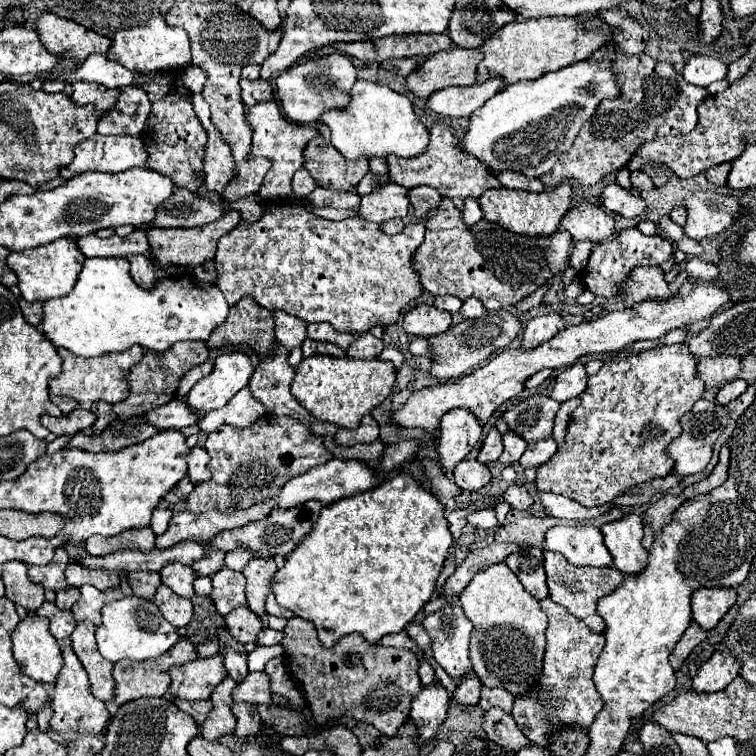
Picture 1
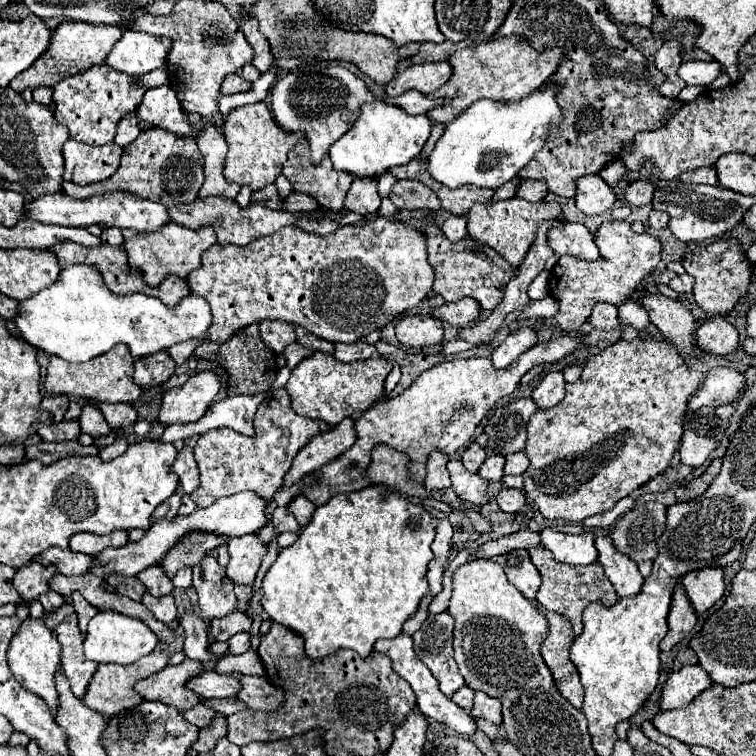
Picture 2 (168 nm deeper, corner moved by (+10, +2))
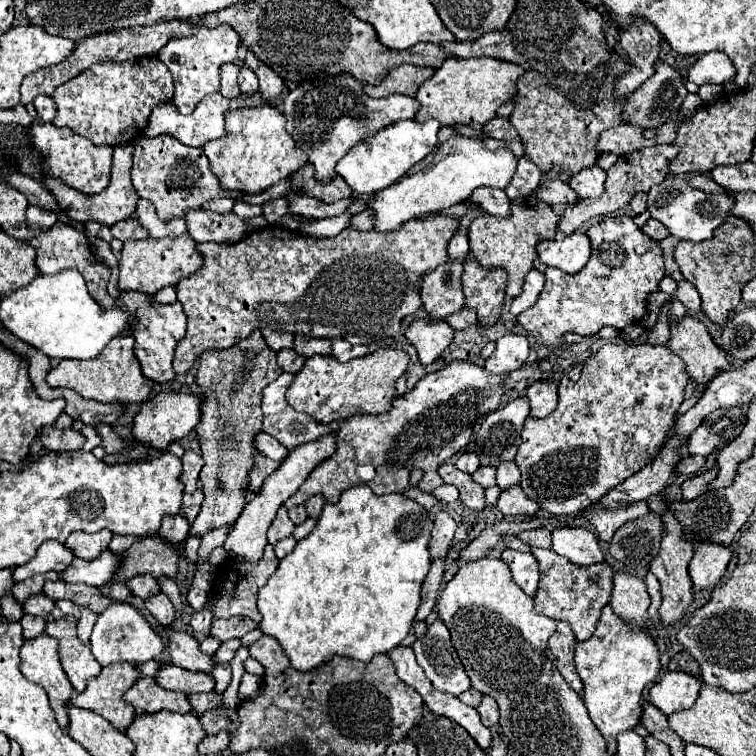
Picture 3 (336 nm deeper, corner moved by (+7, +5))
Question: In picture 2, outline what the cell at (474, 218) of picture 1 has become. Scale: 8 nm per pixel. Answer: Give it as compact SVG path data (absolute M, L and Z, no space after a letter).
M464 215L448 217L442 225L442 231L450 241L460 241L462 237L466 237L466 217Z

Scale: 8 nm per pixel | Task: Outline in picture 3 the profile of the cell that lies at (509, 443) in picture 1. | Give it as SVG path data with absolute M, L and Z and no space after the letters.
M481 466L475 474L473 474L473 482L477 482L483 488L489 488L495 484L495 468L489 466Z

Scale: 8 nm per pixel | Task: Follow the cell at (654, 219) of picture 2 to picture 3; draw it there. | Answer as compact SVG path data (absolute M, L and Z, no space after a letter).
M649 220L641 230L643 230L649 238L653 238L655 242L661 242L663 238L669 236L669 232L665 232L665 226L663 226L663 224L657 224L657 220Z

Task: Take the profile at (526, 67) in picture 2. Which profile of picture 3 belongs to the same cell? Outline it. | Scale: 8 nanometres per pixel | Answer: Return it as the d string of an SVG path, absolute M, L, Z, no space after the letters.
M485 56L467 60L445 60L445 64L419 86L415 98L419 100L421 110L415 114L415 120L425 122L429 118L435 118L443 126L483 126L495 116L499 106L513 98L513 94L517 92L515 84L519 76L521 68L517 68L515 64L505 64L503 60L489 60Z

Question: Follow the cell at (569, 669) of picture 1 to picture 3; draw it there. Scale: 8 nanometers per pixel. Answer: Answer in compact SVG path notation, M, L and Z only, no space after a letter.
M557 622L557 630L549 640L549 648L557 660L557 668L561 672L561 676L571 684L571 688L581 694L583 692L583 684L581 678L575 672L575 662L573 662L573 654L575 654L575 634L571 630L571 626L567 622Z

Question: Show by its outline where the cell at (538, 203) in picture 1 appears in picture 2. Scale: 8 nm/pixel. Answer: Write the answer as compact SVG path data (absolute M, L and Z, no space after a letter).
M490 199L488 203L474 203L470 207L468 217L468 235L472 239L478 239L480 243L486 243L490 247L494 247L504 259L508 259L510 265L518 267L522 263L522 259L526 257L526 251L530 249L530 245L536 239L536 231L540 227L540 223L544 221L554 221L562 215L560 203L556 201L526 201L526 199L504 199L504 201L496 201Z

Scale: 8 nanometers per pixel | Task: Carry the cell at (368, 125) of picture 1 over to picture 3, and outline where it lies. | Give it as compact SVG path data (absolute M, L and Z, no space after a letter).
M405 120L401 124L393 124L393 128L383 128L381 132L377 132L377 136L365 140L365 144L357 144L357 148L353 148L353 152L349 152L337 164L337 172L345 178L347 186L359 196L379 192L395 184L401 176L407 174L411 166L421 162L437 146L439 128L441 124L437 120L427 120L421 124L415 120Z

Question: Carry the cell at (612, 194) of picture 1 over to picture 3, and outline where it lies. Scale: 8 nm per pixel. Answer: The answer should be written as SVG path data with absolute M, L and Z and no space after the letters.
M597 164L589 166L569 178L569 186L579 194L579 198L601 196L603 184L605 184L605 170L599 168Z

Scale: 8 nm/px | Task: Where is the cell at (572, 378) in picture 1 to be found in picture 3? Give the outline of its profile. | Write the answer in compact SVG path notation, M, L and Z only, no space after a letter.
M553 374L553 382L533 382L527 388L527 400L531 406L531 418L547 418L557 408L557 384L561 374Z

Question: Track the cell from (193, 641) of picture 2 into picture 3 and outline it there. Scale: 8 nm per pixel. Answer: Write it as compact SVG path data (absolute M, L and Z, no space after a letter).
M161 576L161 578L157 580L157 584L159 584L161 592L169 596L171 604L175 606L175 610L177 610L177 608L183 608L183 600L181 600L179 588L177 588L177 584L175 584L175 580L173 580L173 578L165 578L165 576Z

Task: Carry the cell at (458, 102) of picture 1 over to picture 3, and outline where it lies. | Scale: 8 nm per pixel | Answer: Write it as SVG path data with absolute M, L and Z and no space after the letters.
M339 74L329 80L323 80L321 84L317 82L303 82L295 90L289 92L285 98L285 118L287 118L287 132L291 138L297 142L297 146L307 154L309 162L315 166L315 178L319 182L331 182L337 176L337 162L359 142L365 142L369 136L375 132L383 130L389 124L401 122L401 120L411 120L417 112L419 104L411 96L387 96L387 98L369 98L361 92L361 82L353 80L349 74Z

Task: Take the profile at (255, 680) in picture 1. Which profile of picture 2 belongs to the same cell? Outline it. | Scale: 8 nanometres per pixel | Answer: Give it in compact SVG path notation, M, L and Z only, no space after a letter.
M204 671L202 675L194 677L188 687L198 693L198 697L212 699L212 697L238 697L242 683L232 675L218 675L216 671Z

